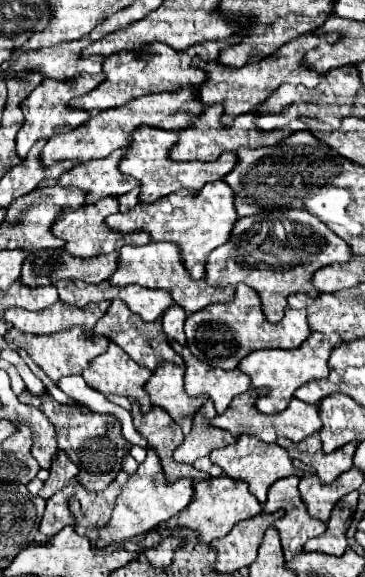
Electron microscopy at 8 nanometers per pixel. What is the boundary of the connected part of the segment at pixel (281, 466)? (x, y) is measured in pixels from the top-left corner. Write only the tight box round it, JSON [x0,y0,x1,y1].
[211,435,301,505]

